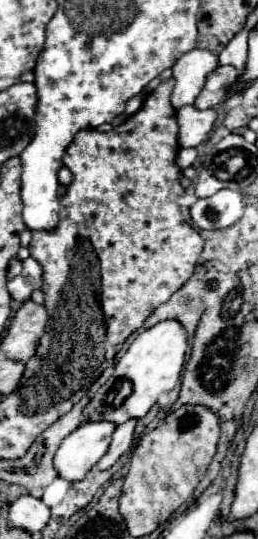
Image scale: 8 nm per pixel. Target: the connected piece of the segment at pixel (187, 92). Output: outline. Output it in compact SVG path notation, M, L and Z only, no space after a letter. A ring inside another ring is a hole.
M194 48L190 52L186 52L184 56L178 58L178 62L174 64L174 92L172 92L172 106L174 108L182 108L188 104L194 104L194 100L198 98L206 76L218 66L218 58L216 54L208 52L208 50L200 50Z

